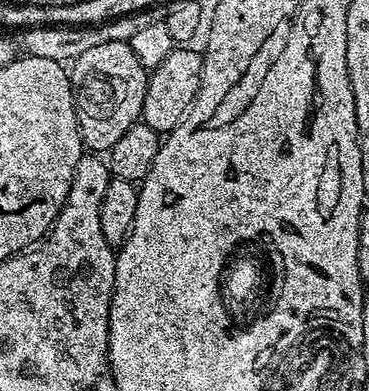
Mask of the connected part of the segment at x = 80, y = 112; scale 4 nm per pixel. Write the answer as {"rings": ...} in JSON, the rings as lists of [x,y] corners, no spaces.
{"rings":[[[113,42],[81,54],[69,75],[83,147],[90,152],[109,152],[116,140],[141,119],[148,71],[136,60],[129,42]]]}

